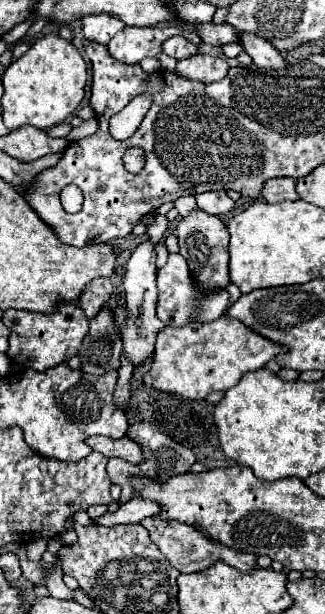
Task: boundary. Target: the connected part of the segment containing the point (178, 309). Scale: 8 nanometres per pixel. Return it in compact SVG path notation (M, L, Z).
M169 254L169 260L163 268L157 272L157 286L159 286L159 304L157 304L157 316L167 326L185 326L189 322L211 322L225 314L225 308L229 304L229 292L209 292L199 294L197 284L191 278L191 272L185 264L185 258L181 254Z

